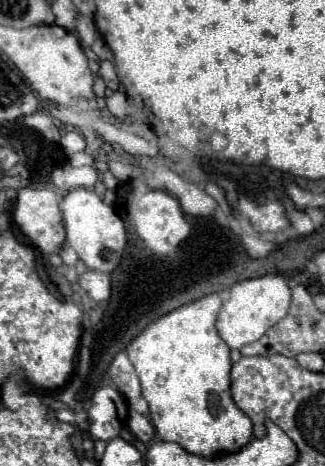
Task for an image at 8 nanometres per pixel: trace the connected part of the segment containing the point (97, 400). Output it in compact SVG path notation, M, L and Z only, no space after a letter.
M101 387L95 391L91 399L91 407L87 409L87 435L91 441L111 441L117 437L123 421L128 416L128 408L119 391L113 387Z

